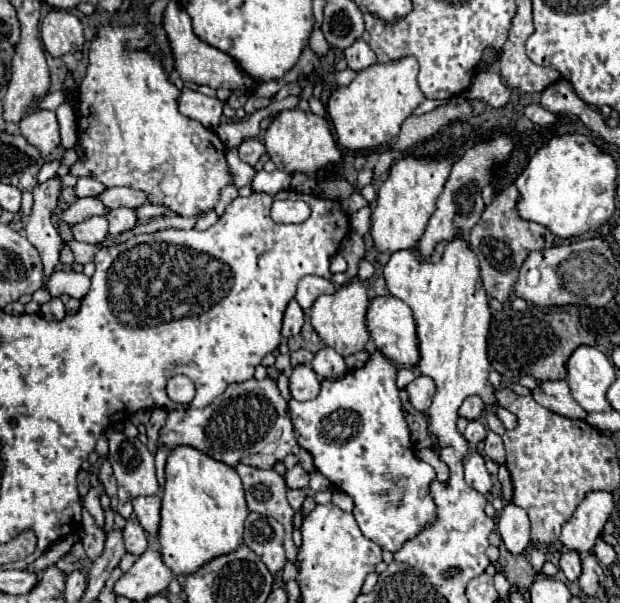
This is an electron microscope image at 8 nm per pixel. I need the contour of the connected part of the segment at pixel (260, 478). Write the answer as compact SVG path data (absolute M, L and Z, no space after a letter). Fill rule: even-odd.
M239 463L235 469L243 481L249 511L275 517L285 527L285 553L289 561L295 561L297 549L291 541L291 519L295 511L287 503L287 497L285 497L287 485L283 477L273 469L265 471L243 463Z

